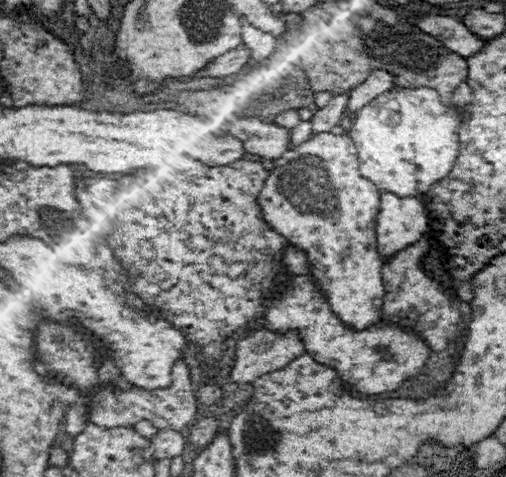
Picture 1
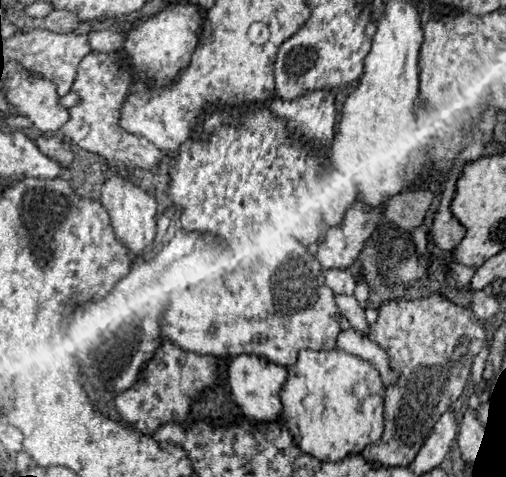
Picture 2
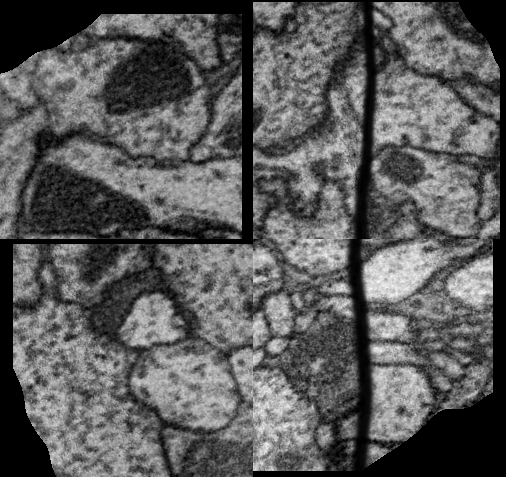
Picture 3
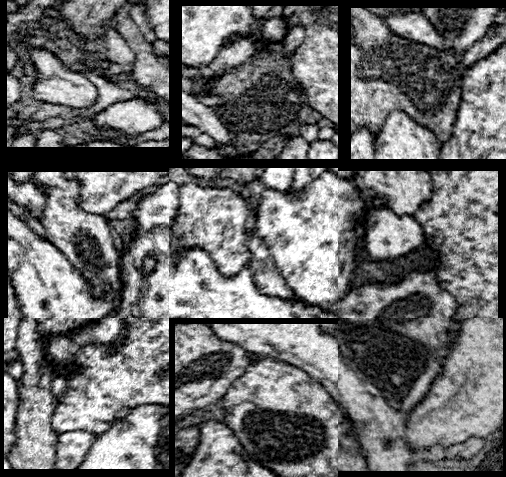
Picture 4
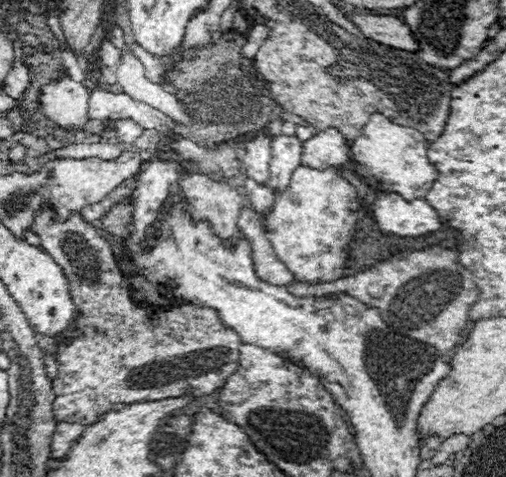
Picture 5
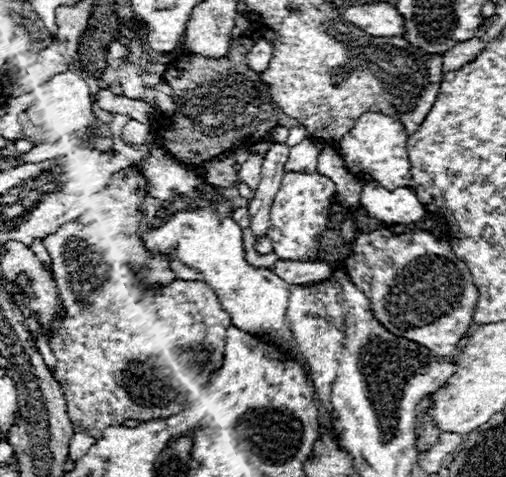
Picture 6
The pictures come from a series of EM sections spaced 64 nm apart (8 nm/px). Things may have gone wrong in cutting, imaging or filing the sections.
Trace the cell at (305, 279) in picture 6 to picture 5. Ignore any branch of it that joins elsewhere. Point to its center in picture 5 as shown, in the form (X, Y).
(425, 295)

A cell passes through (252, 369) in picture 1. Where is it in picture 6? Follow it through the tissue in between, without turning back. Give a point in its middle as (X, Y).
(120, 356)

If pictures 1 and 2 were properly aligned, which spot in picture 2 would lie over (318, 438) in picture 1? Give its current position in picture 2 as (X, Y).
(29, 269)

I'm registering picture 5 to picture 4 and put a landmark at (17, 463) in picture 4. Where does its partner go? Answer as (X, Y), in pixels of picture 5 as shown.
(13, 452)

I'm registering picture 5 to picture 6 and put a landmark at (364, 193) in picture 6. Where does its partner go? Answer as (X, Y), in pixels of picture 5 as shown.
(382, 204)

